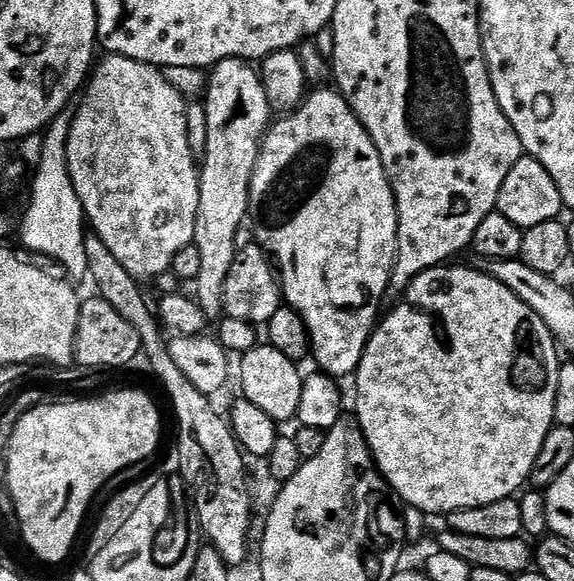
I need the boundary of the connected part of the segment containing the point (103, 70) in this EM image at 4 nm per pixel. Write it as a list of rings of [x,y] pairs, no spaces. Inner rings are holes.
[[[108,55],[105,58],[105,61],[93,71],[92,78],[88,81],[88,90],[85,91],[84,98],[81,99],[80,106],[77,107],[76,114],[72,117],[72,126],[68,129],[68,146],[63,146],[62,149],[63,160],[66,162],[68,180],[80,201],[80,206],[84,208],[87,224],[96,232],[97,239],[108,248],[109,255],[116,260],[113,262],[137,279],[156,277],[159,273],[167,274],[172,260],[176,258],[176,253],[189,248],[194,241],[192,222],[196,220],[196,200],[200,182],[197,166],[188,158],[188,141],[184,138],[184,104],[186,101],[159,68],[115,55]]]

